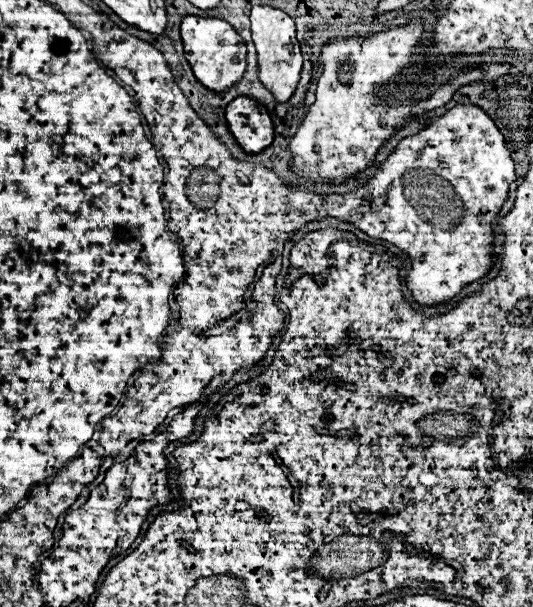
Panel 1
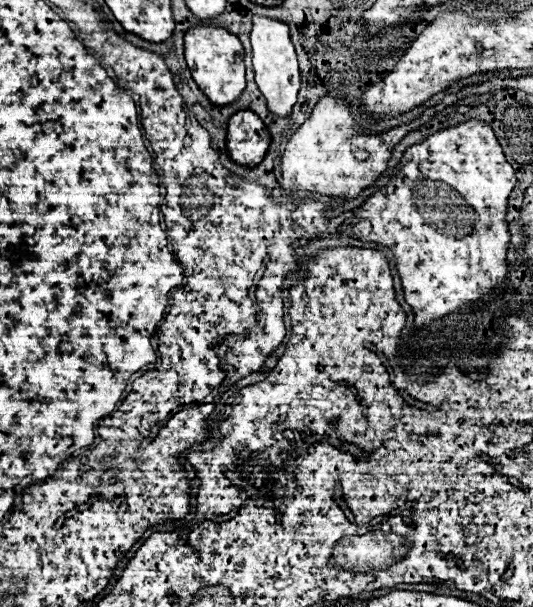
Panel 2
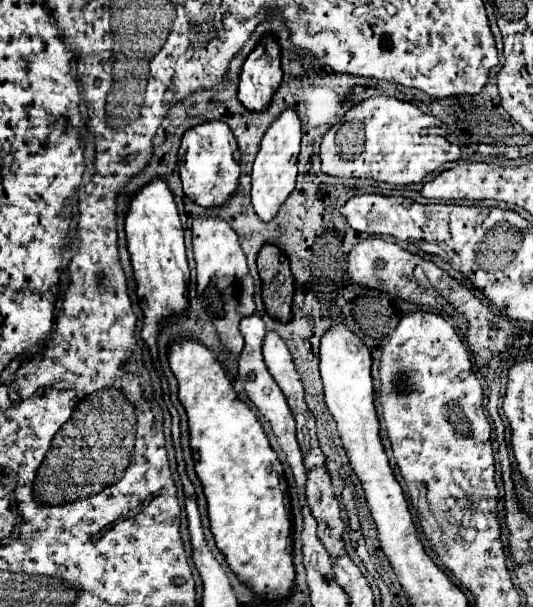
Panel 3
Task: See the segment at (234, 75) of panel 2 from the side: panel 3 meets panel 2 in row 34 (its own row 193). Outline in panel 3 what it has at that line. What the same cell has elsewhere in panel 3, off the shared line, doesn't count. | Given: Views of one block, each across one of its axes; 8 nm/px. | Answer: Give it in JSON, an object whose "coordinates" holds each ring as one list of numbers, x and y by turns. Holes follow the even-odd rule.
{"coordinates":[[218,120,190,128,178,150,178,168,184,184,184,194,202,208,224,206,240,184,240,152,232,130]]}

